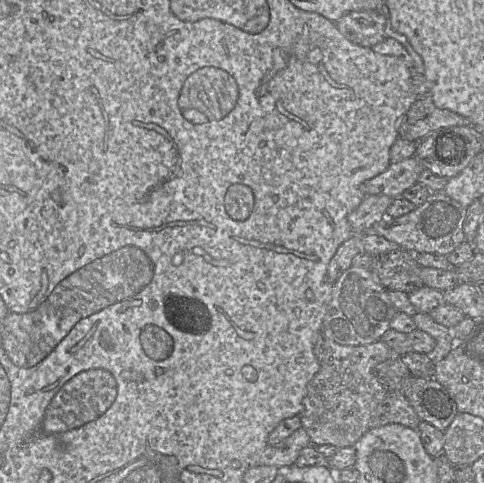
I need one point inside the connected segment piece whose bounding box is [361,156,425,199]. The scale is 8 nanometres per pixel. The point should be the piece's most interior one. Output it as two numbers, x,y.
399,176

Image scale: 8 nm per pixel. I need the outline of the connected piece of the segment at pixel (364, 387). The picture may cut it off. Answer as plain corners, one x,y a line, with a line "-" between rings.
321,330
314,345
320,369
307,387
300,413
301,425
311,445
333,445
337,448
354,444
371,428
371,417
387,390
373,374
373,368
393,356
393,350
378,340
367,345
341,345

